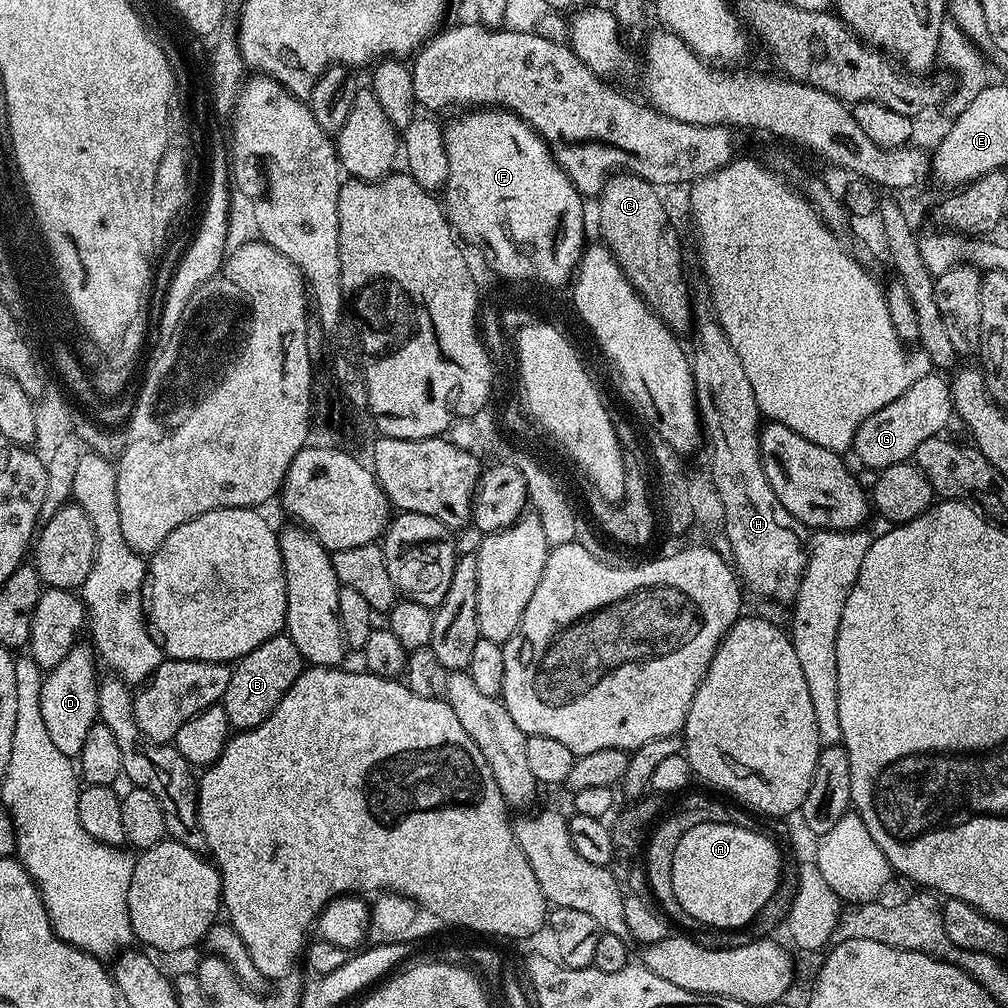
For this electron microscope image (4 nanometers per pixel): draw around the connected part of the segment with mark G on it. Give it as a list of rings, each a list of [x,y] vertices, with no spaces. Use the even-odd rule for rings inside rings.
[[[936,375],[918,378],[918,382],[914,382],[906,394],[902,394],[902,398],[894,398],[894,402],[882,406],[873,416],[867,416],[860,423],[854,441],[854,453],[863,467],[879,470],[911,461],[926,438],[941,435],[944,427],[954,420],[949,381]]]

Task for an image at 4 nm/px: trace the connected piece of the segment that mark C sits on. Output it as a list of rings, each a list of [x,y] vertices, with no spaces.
[[[627,170],[613,173],[598,194],[600,232],[620,268],[653,312],[672,331],[689,331],[694,322],[694,300],[684,276],[680,236],[657,192],[657,187],[641,176]]]

